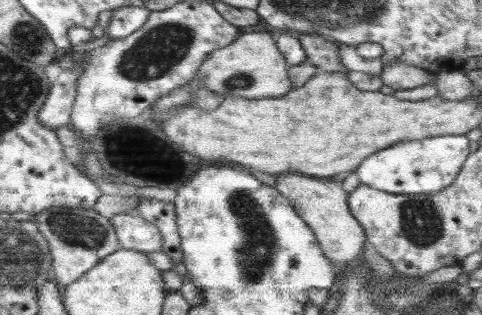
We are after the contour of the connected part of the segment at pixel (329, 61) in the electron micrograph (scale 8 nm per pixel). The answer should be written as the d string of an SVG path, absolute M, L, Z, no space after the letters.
M299 33L302 47L304 47L307 59L321 72L342 72L349 71L340 61L340 49L337 42L328 40L318 34Z

